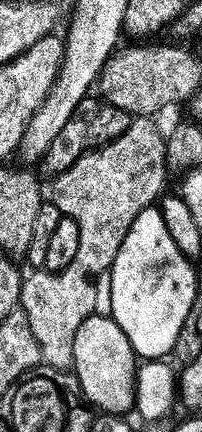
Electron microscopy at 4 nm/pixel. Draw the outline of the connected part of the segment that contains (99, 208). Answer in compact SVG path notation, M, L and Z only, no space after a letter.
M136 117L125 132L125 136L113 140L99 150L94 150L92 154L81 156L81 160L77 160L73 168L69 168L54 179L55 187L49 190L50 197L63 216L69 220L77 220L77 228L81 228L81 245L73 264L69 264L65 272L60 274L31 272L24 277L21 308L25 316L29 316L33 336L37 336L37 344L43 353L43 362L54 370L70 371L74 367L73 344L77 340L81 324L85 324L85 320L96 314L97 288L100 280L110 275L117 260L117 252L121 252L121 244L125 244L129 228L133 228L133 220L137 220L141 212L152 209L164 197L163 189L167 186L167 174L169 175L167 139L164 131L159 131L159 126L155 122L157 121L154 117Z

